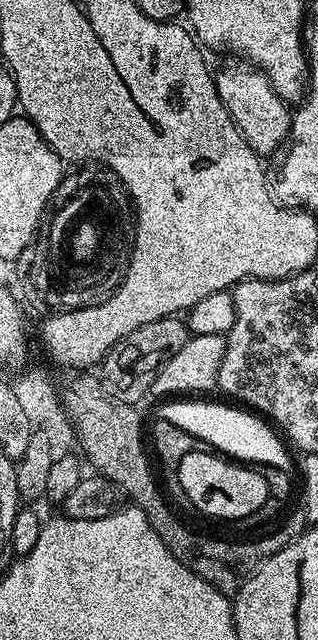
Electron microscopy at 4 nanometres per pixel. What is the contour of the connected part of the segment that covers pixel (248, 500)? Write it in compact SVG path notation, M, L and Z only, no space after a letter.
M196 448L183 456L182 462L175 467L175 473L175 481L191 498L191 503L209 520L232 520L251 516L271 497L269 483L264 479L260 469L230 460L205 448Z

